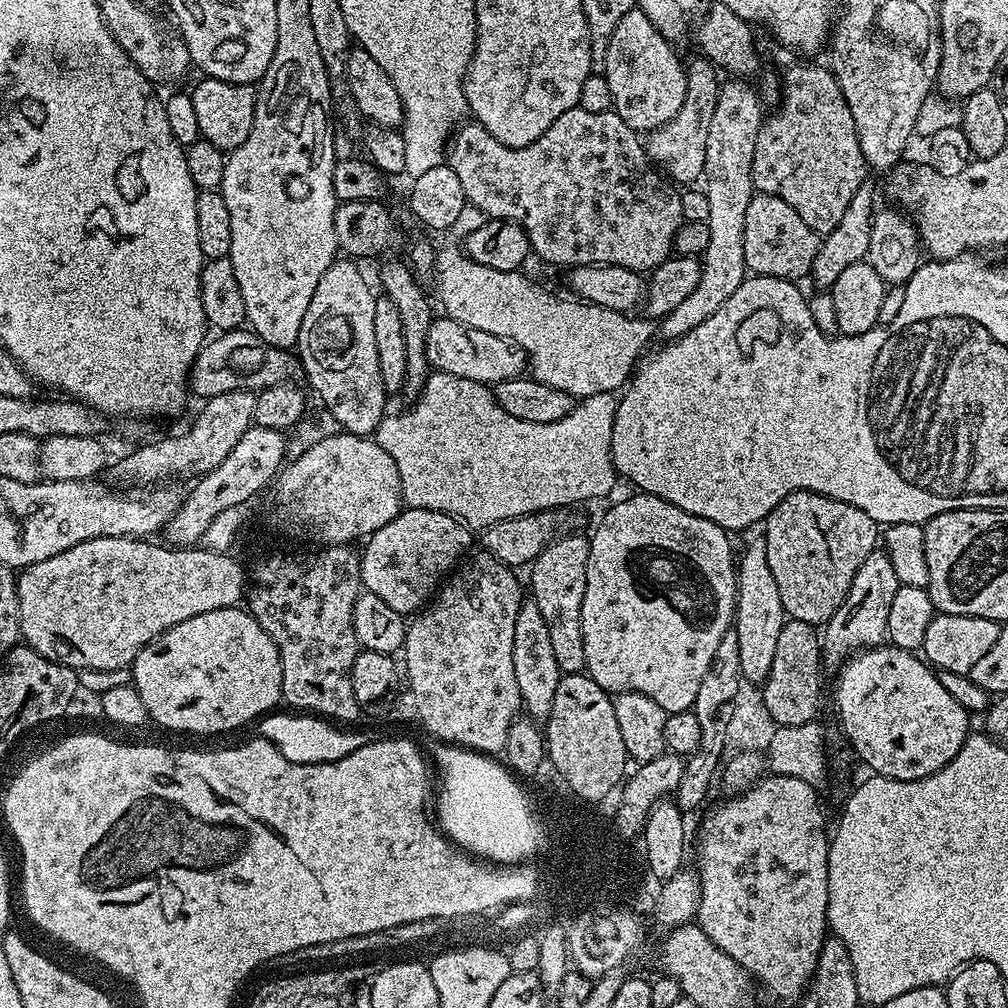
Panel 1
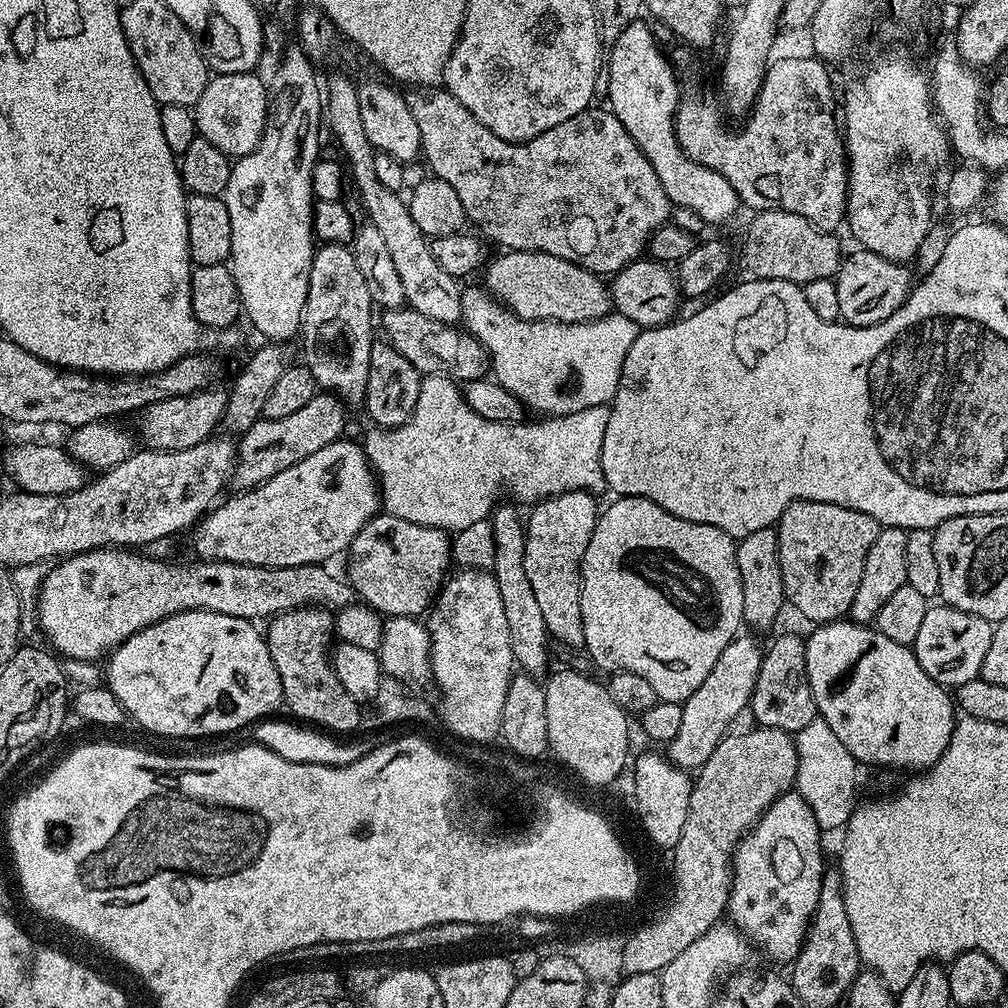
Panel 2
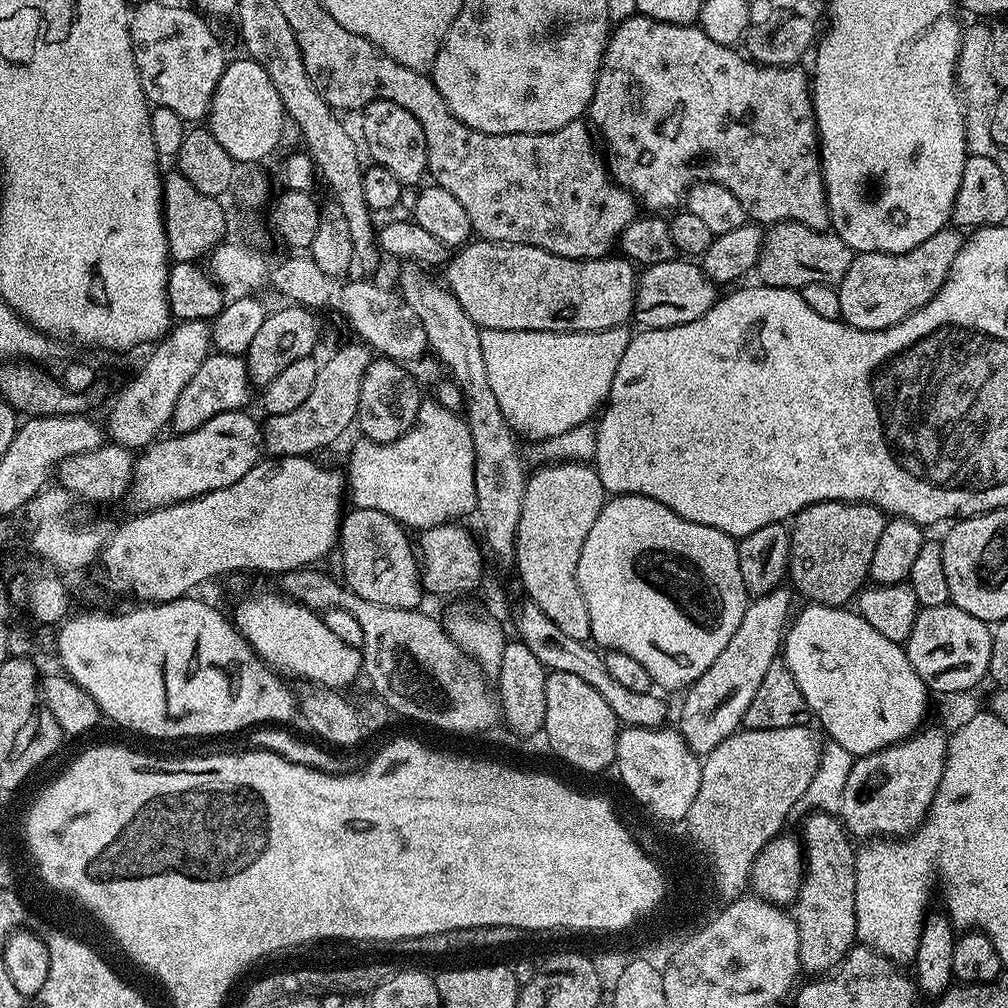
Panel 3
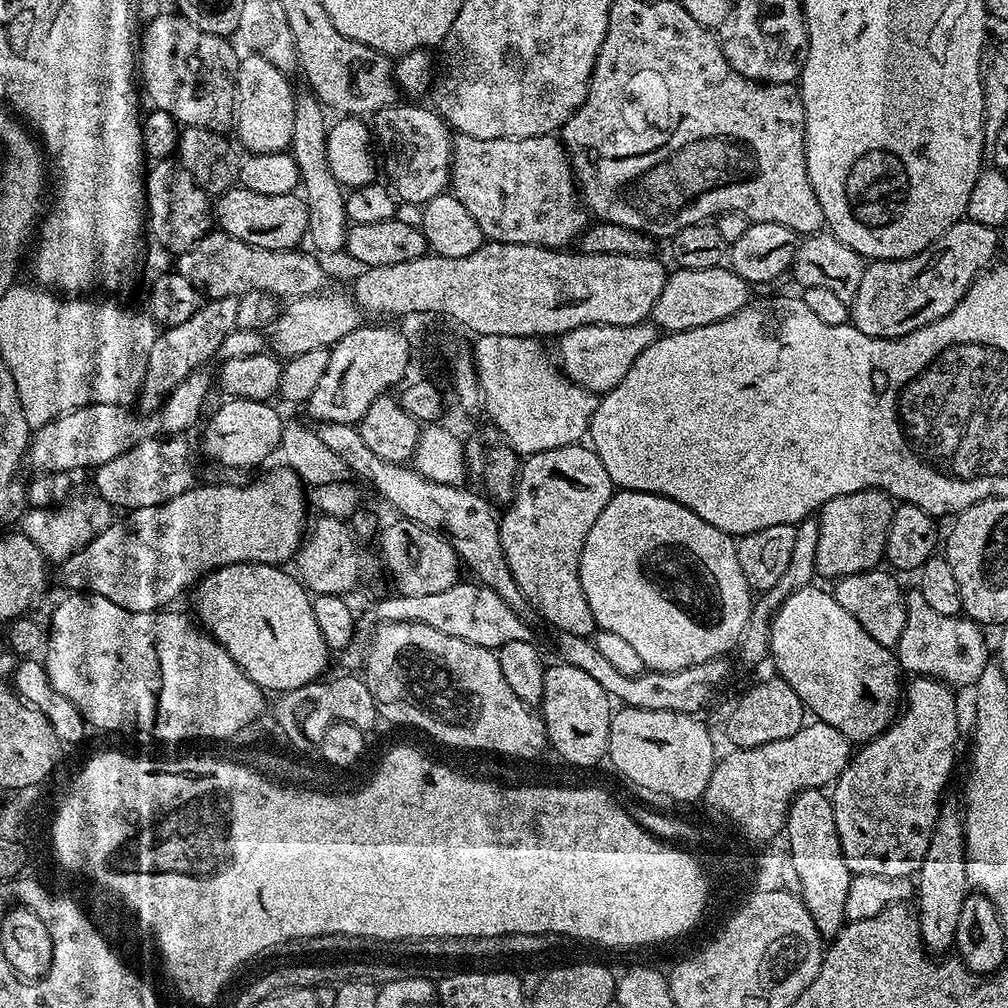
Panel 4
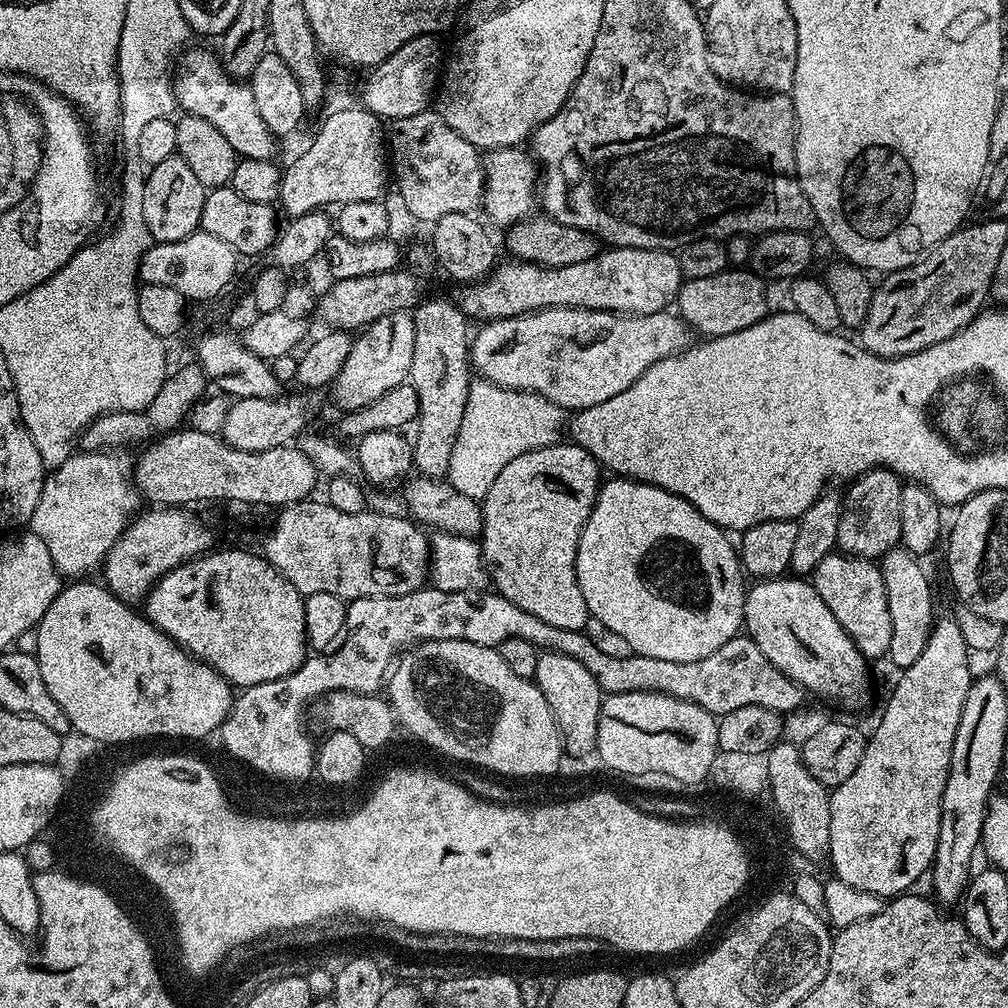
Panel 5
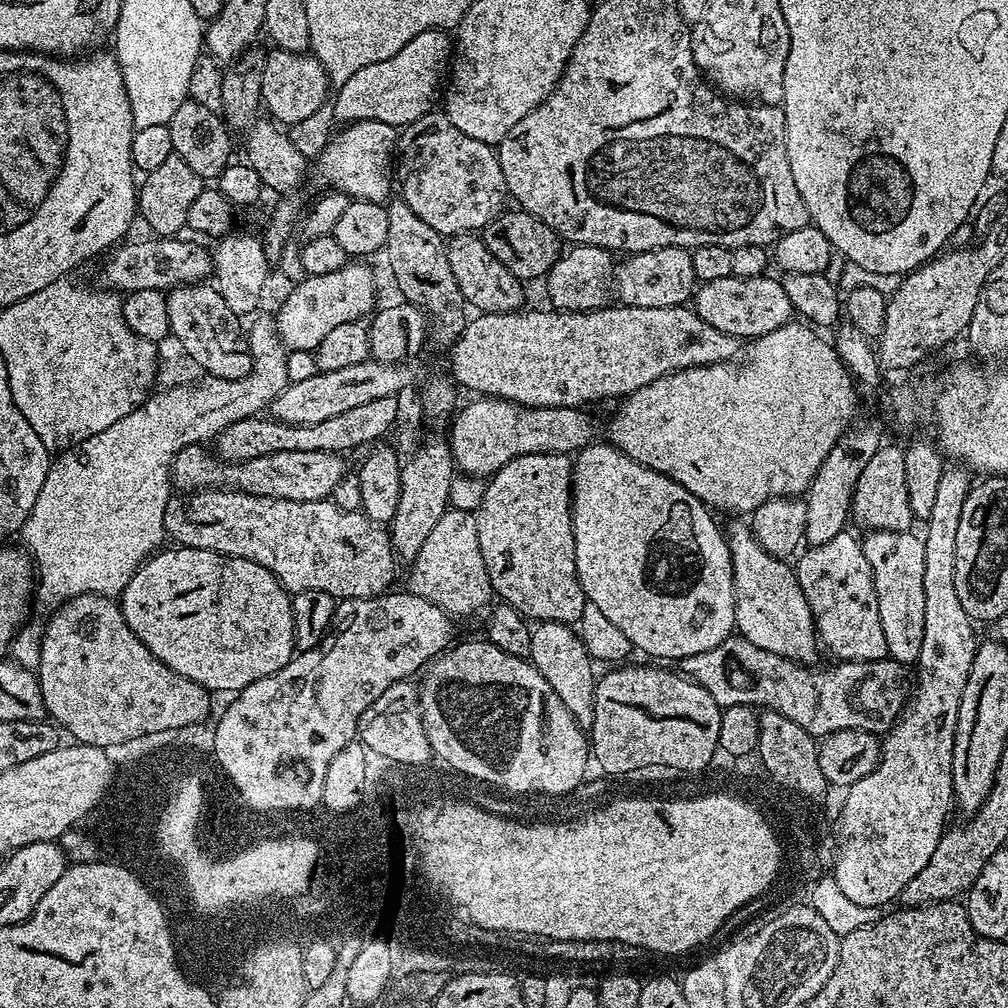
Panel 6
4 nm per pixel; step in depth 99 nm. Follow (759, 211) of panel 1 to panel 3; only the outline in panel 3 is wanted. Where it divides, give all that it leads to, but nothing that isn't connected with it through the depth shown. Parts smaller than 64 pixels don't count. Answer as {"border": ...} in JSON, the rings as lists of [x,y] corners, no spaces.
{"border":[[[785,222],[773,224],[764,233],[764,245],[756,263],[755,275],[760,275],[759,283],[770,288],[801,289],[810,282],[822,282],[838,286],[850,270],[853,251],[842,238],[831,230],[815,232],[804,224]]]}

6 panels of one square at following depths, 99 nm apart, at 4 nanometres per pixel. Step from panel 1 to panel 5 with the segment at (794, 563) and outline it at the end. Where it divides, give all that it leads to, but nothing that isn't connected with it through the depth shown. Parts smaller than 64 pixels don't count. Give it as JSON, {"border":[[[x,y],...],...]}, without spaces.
{"border":[[[872,468],[862,476],[851,481],[852,488],[843,497],[844,512],[838,522],[838,538],[836,548],[845,556],[863,556],[864,559],[875,561],[883,557],[884,553],[900,544],[902,534],[902,480],[889,468]]]}

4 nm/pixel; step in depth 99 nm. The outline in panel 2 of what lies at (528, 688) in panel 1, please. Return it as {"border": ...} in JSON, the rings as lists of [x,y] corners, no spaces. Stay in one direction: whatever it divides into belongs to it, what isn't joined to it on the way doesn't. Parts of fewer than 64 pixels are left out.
{"border":[[[501,503],[492,509],[490,523],[494,530],[494,558],[490,571],[492,577],[498,582],[498,590],[502,594],[502,606],[506,609],[506,626],[510,626],[510,650],[515,667],[521,673],[540,678],[549,671],[550,637],[546,630],[546,622],[542,619],[542,610],[534,598],[534,590],[530,587],[530,581],[526,575],[524,561],[526,524],[522,519],[522,512],[520,516],[521,509],[515,503],[507,503]]]}

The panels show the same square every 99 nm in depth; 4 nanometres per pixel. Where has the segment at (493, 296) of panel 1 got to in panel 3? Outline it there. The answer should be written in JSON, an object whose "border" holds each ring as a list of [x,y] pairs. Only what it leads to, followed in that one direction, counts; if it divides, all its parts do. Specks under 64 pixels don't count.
{"border":[[[624,326],[601,332],[483,329],[480,341],[482,359],[486,362],[486,378],[490,378],[490,390],[494,390],[494,398],[498,398],[498,406],[513,433],[520,438],[525,436],[531,442],[539,442],[589,423],[603,409],[610,394],[614,370],[618,370],[618,362],[622,362],[622,354],[626,354],[626,346],[633,338],[633,333],[628,330]]]}

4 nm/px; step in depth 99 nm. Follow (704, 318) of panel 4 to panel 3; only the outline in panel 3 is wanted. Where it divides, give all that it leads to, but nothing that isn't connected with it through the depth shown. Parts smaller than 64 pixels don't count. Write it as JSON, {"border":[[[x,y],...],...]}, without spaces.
{"border":[[[677,258],[670,262],[649,264],[639,273],[636,281],[636,307],[634,309],[635,323],[640,323],[641,329],[669,328],[682,326],[686,322],[694,322],[694,318],[702,318],[710,306],[714,306],[718,299],[718,285],[705,274],[699,263],[688,258]]]}

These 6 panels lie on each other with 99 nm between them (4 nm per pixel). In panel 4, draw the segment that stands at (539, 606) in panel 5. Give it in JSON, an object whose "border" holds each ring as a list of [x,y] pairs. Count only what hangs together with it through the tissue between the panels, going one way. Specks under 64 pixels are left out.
{"border":[[[583,443],[558,446],[554,450],[536,452],[521,463],[516,494],[503,509],[504,516],[502,512],[499,517],[502,550],[514,574],[514,582],[518,582],[534,612],[536,608],[537,614],[546,623],[553,624],[557,633],[591,637],[597,631],[594,614],[590,614],[590,602],[586,602],[586,594],[582,594],[580,555],[590,526],[598,522],[598,514],[606,510],[613,494],[610,474],[606,474],[606,466],[602,466],[602,458],[598,458],[594,449]]]}

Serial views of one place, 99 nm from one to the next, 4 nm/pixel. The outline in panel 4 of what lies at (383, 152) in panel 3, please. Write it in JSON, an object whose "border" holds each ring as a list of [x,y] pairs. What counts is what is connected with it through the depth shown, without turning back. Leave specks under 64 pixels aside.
{"border":[[[397,102],[375,112],[370,120],[375,143],[378,148],[380,143],[384,151],[384,172],[388,175],[391,191],[403,203],[405,200],[416,206],[422,206],[430,202],[430,198],[445,192],[452,175],[453,133],[439,112],[428,108]]]}

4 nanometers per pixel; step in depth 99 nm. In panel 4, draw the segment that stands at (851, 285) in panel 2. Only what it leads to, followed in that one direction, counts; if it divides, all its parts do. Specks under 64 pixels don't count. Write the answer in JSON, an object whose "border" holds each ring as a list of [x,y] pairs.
{"border":[[[967,218],[959,220],[954,226],[950,226],[940,237],[934,241],[930,247],[923,248],[918,254],[914,254],[910,258],[902,258],[901,260],[873,260],[865,267],[862,274],[862,282],[858,285],[858,292],[854,294],[854,298],[850,301],[850,323],[858,330],[862,330],[862,334],[870,334],[874,338],[886,338],[887,340],[897,340],[899,336],[910,334],[914,330],[918,330],[922,326],[926,326],[930,322],[934,322],[938,318],[942,318],[946,314],[950,314],[950,310],[954,310],[954,306],[964,297],[964,293],[968,291],[969,284],[972,283],[974,277],[981,270],[987,269],[990,262],[997,259],[996,256],[996,235],[997,229],[990,226],[984,226],[979,222],[974,222]]]}

